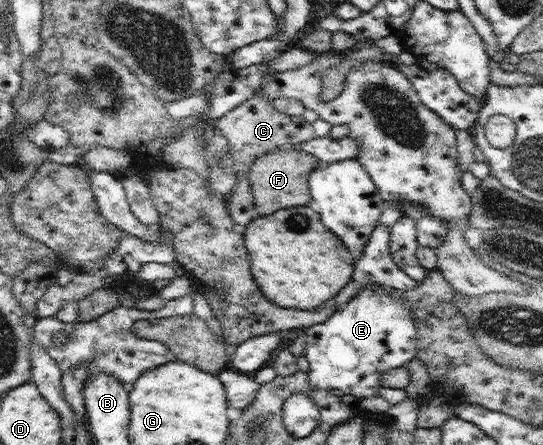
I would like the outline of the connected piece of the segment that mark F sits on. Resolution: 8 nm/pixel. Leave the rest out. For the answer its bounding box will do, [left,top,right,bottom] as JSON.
[249,148,318,215]

